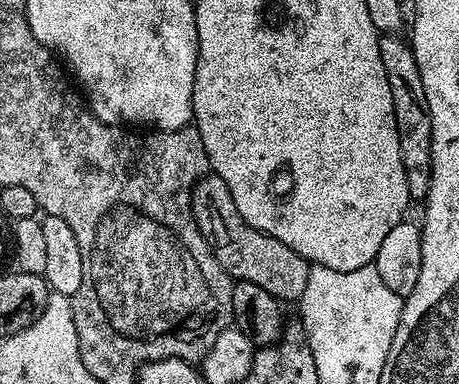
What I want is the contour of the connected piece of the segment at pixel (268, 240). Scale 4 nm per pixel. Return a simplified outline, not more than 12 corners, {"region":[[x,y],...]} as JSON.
{"region":[[213,171],[192,190],[202,238],[231,279],[282,303],[311,262],[236,211]]}

